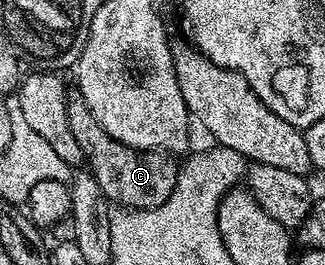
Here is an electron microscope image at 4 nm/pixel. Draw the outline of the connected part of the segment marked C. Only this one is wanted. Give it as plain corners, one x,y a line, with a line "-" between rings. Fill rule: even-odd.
78,97
68,100
68,123
70,133
78,141
83,162
98,181
105,199
124,209
147,209
162,206
170,193
174,193
178,163
172,160
175,158
171,154
163,150
136,151
133,147
122,145
122,141
110,137
110,133
94,121
90,109
86,109

